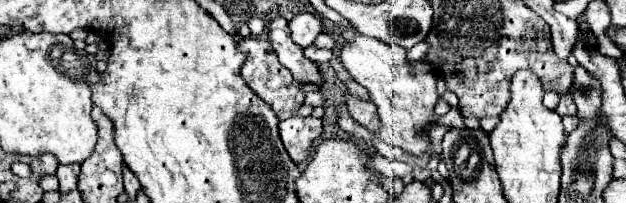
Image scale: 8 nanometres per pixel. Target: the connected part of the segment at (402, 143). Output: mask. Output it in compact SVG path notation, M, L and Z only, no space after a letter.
M353 28L353 40L343 38L341 48L341 64L359 82L367 88L371 102L377 106L377 113L381 120L381 130L377 137L388 146L397 146L407 150L413 156L421 156L429 152L429 138L417 136L417 130L425 130L427 122L431 120L433 106L439 98L435 88L435 70L423 58L409 62L407 50L395 44L387 44L383 40L363 36L357 28Z

